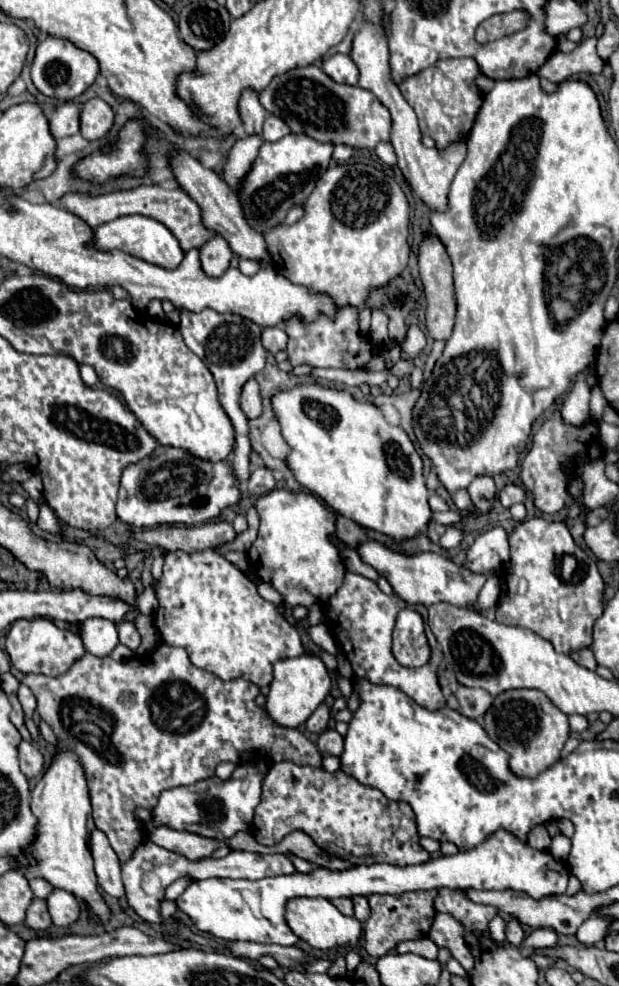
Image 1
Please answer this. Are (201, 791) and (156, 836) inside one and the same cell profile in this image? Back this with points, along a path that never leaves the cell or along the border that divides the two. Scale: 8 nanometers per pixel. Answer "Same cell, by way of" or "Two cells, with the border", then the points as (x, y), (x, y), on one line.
Two cells, with the border (147, 834), (152, 833), (160, 826), (167, 826), (177, 831), (186, 831), (203, 836), (204, 838), (226, 842)

